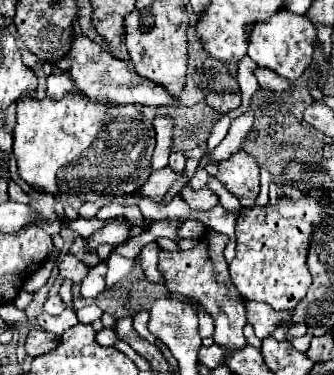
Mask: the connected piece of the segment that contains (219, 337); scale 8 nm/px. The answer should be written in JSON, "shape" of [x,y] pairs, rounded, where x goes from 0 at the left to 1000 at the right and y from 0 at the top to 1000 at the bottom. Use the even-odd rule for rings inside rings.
{"shape":[[[617,613],[575,667],[479,667],[473,672],[473,720],[497,741],[503,779],[545,784],[557,795],[575,795],[611,816],[611,827],[641,848],[641,912],[689,928],[725,928],[737,923],[737,901],[725,891],[725,875],[743,864],[737,853],[737,800],[707,773],[707,763],[689,747],[683,731],[683,699],[671,688],[671,661],[683,651],[683,629]]]}

